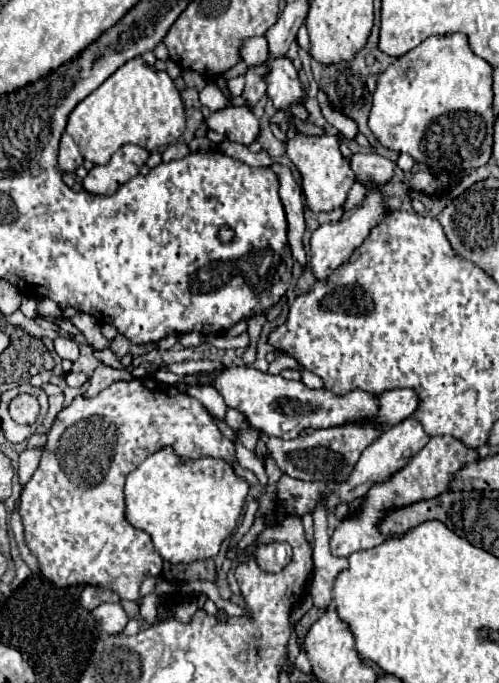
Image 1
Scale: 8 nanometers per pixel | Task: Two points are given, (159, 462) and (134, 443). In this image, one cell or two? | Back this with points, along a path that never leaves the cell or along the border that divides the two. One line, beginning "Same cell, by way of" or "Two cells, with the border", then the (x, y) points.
Two cells, with the border (125, 486), (126, 477), (142, 461), (145, 461), (150, 455), (157, 453), (160, 449), (172, 449), (183, 462), (199, 459)

